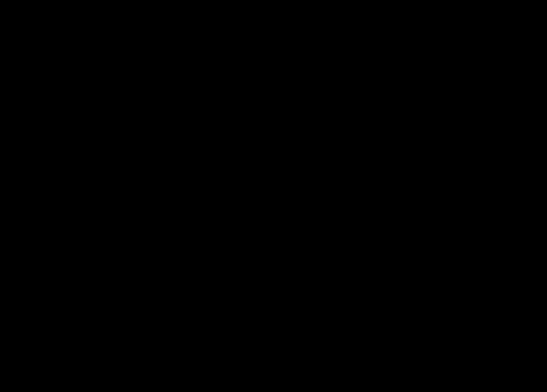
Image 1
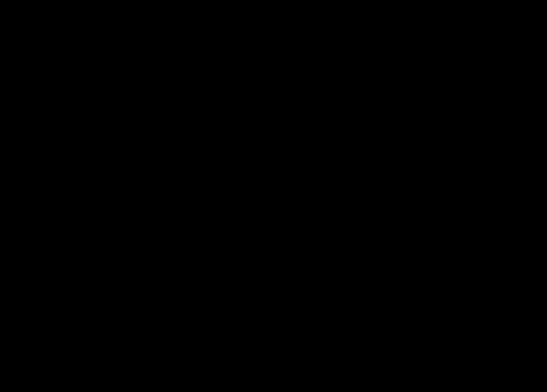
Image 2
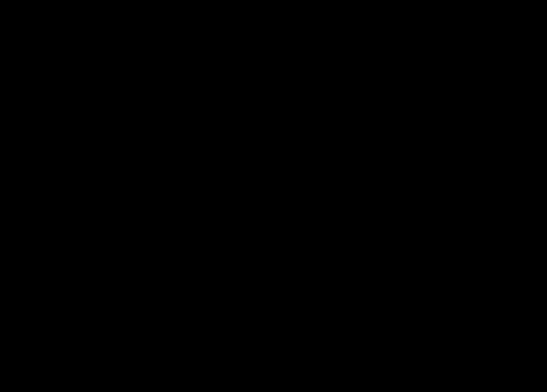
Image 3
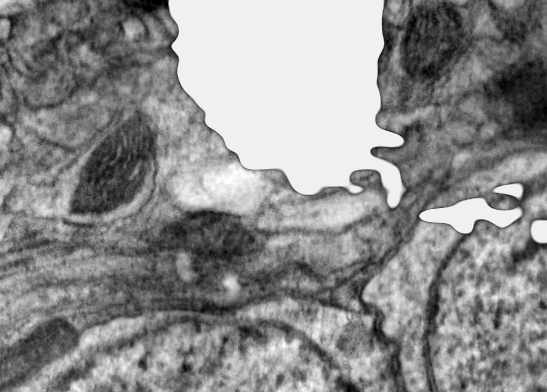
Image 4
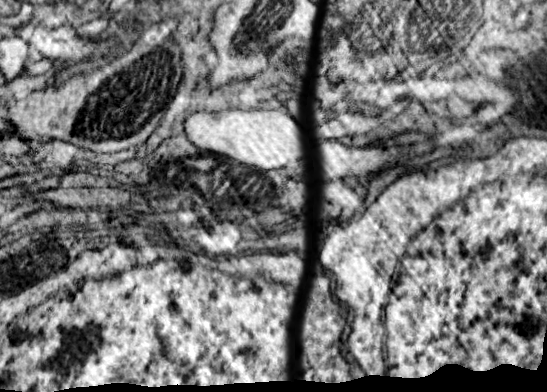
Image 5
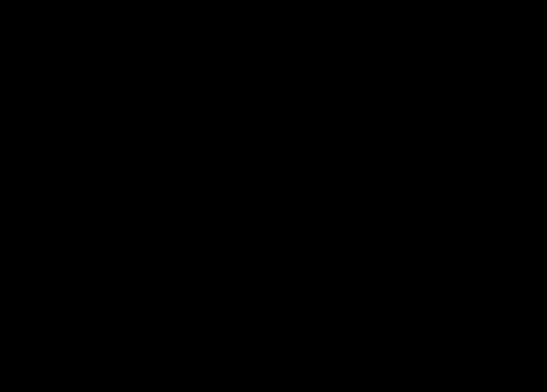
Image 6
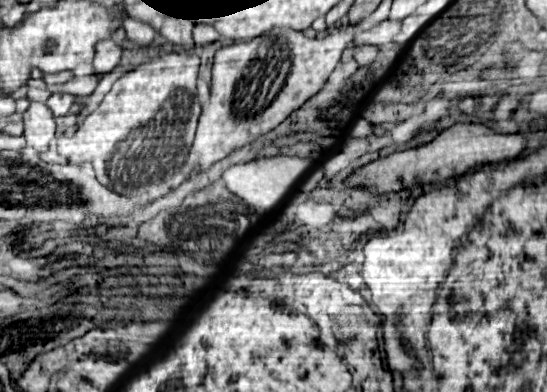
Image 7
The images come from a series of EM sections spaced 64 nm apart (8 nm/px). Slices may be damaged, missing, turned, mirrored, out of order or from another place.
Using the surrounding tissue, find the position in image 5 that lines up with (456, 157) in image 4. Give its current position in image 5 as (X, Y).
(445, 135)

